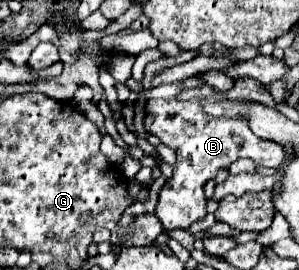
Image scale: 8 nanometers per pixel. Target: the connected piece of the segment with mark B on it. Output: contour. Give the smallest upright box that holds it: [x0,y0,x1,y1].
[145,100,283,232]

